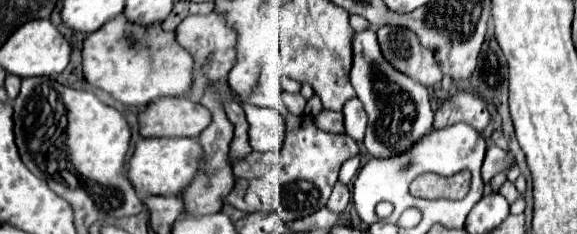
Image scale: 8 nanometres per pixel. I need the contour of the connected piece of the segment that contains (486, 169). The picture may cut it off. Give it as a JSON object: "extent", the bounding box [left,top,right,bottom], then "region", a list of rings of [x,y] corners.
{"extent":[482,145,514,183],"region":[[[496,145],[488,147],[486,151],[486,159],[482,165],[482,179],[488,183],[494,175],[508,171],[514,165],[514,157],[508,149],[500,149]]]}

